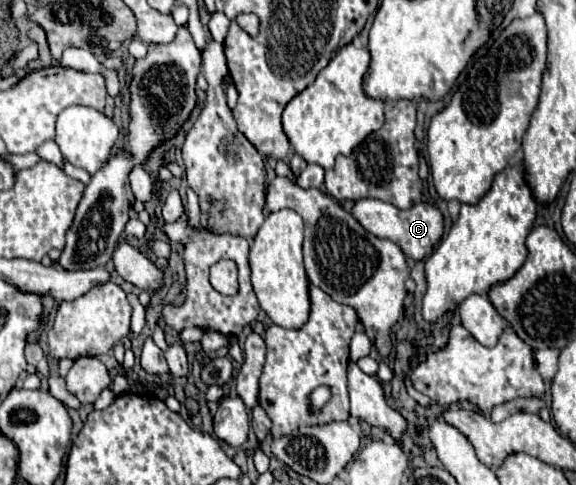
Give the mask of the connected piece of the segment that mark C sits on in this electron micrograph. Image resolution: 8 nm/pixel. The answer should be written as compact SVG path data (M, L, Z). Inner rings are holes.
M363 199L363 201L357 201L351 209L353 217L373 235L381 237L381 239L389 239L393 243L397 243L403 253L415 261L421 261L427 251L433 249L433 245L441 239L443 235L443 215L437 207L429 205L429 203L417 203L415 207L403 211L403 209L397 209L393 207L391 203L385 203L385 201L379 201L379 199Z

